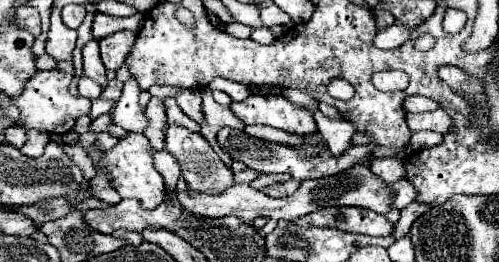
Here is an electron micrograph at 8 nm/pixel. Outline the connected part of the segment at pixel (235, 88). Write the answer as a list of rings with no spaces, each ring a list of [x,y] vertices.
[[[216,77],[216,79],[212,79],[208,87],[210,87],[212,91],[218,89],[218,91],[228,93],[234,101],[244,101],[244,99],[250,95],[250,89],[248,89],[246,85],[242,85],[242,83],[238,83],[238,81],[224,79],[224,77]]]

